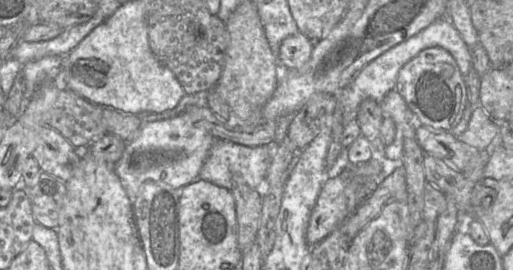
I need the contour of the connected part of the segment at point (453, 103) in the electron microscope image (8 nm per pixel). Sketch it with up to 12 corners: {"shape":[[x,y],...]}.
{"shape":[[422,50],[395,90],[418,124],[451,132],[467,106],[447,50]]}

